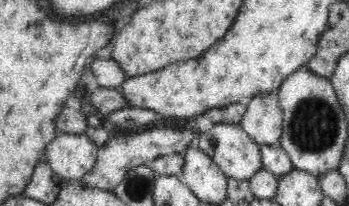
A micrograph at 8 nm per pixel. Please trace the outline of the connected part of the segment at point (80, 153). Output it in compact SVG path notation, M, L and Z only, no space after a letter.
M57 134L44 157L52 171L66 182L76 182L93 168L99 147L83 134Z

